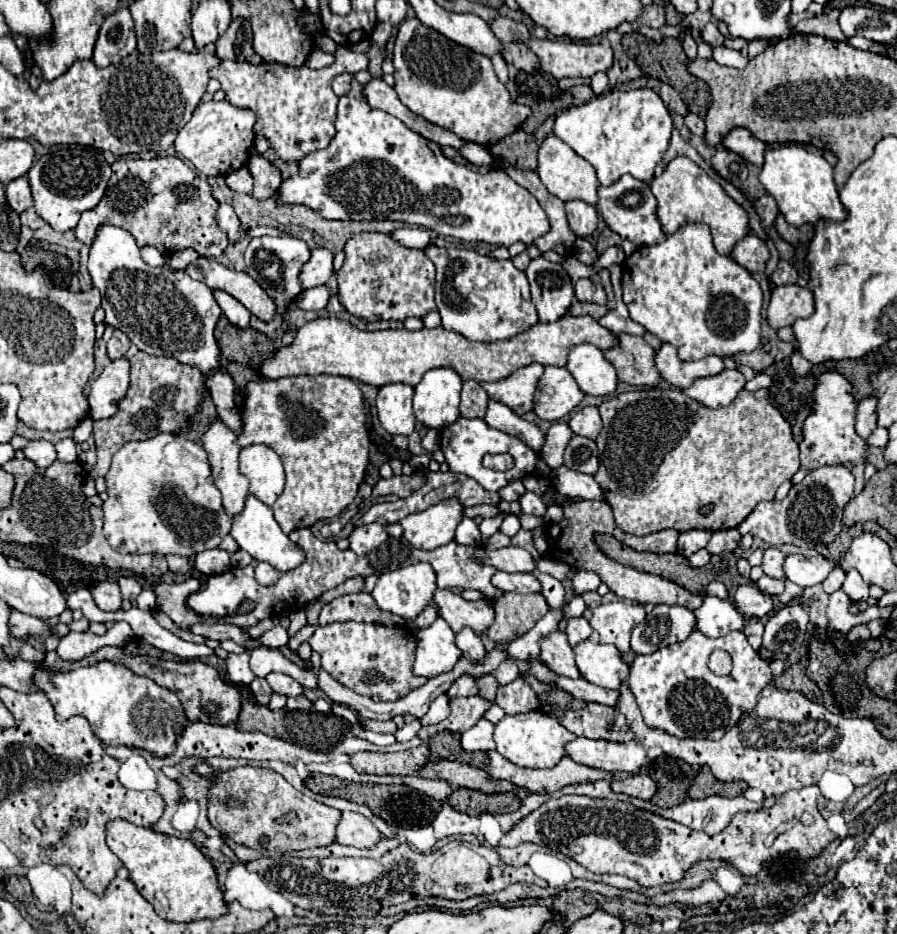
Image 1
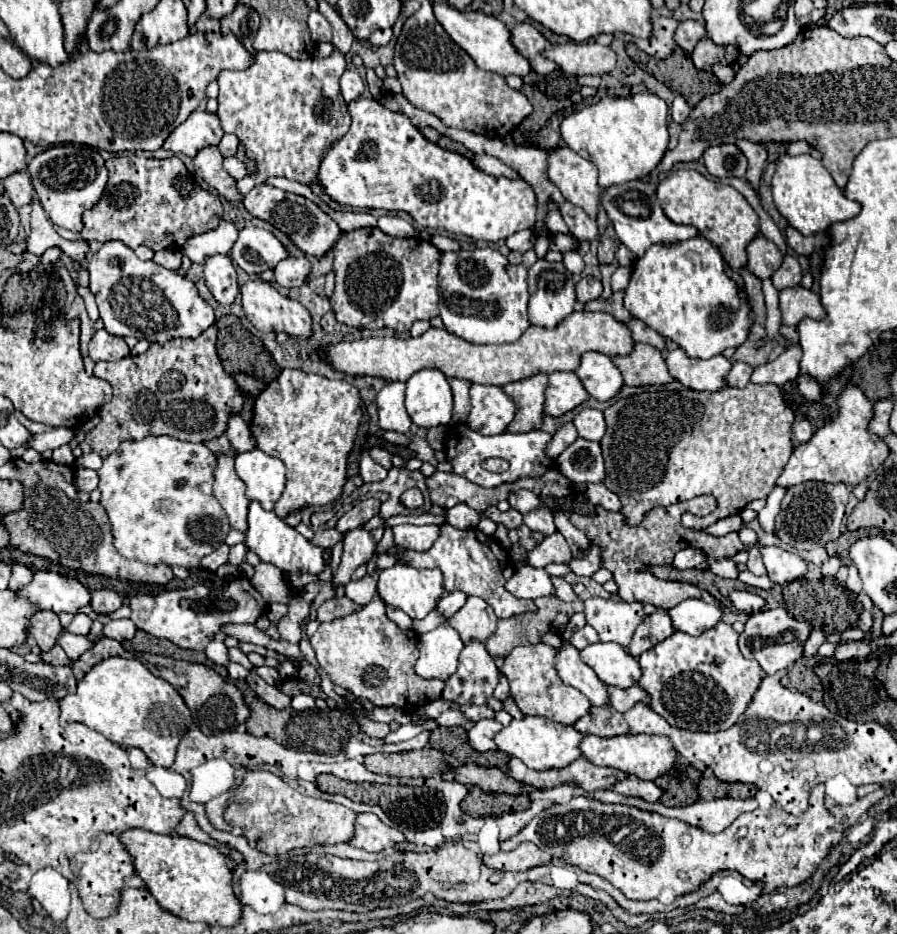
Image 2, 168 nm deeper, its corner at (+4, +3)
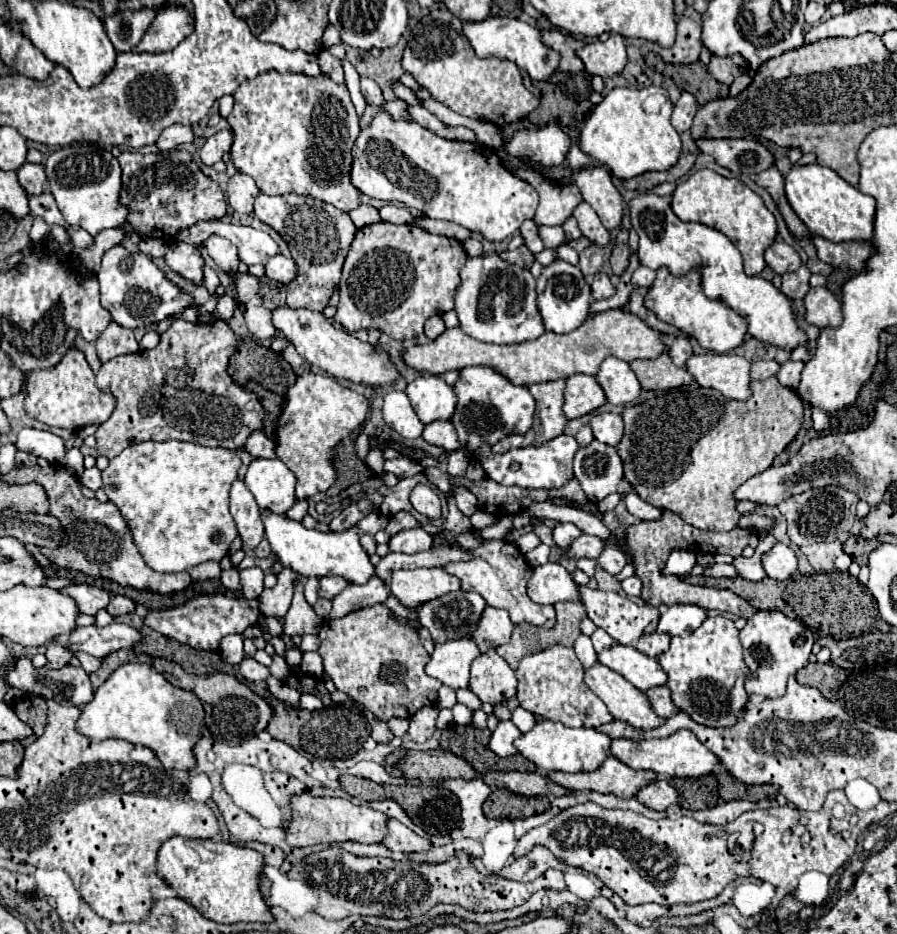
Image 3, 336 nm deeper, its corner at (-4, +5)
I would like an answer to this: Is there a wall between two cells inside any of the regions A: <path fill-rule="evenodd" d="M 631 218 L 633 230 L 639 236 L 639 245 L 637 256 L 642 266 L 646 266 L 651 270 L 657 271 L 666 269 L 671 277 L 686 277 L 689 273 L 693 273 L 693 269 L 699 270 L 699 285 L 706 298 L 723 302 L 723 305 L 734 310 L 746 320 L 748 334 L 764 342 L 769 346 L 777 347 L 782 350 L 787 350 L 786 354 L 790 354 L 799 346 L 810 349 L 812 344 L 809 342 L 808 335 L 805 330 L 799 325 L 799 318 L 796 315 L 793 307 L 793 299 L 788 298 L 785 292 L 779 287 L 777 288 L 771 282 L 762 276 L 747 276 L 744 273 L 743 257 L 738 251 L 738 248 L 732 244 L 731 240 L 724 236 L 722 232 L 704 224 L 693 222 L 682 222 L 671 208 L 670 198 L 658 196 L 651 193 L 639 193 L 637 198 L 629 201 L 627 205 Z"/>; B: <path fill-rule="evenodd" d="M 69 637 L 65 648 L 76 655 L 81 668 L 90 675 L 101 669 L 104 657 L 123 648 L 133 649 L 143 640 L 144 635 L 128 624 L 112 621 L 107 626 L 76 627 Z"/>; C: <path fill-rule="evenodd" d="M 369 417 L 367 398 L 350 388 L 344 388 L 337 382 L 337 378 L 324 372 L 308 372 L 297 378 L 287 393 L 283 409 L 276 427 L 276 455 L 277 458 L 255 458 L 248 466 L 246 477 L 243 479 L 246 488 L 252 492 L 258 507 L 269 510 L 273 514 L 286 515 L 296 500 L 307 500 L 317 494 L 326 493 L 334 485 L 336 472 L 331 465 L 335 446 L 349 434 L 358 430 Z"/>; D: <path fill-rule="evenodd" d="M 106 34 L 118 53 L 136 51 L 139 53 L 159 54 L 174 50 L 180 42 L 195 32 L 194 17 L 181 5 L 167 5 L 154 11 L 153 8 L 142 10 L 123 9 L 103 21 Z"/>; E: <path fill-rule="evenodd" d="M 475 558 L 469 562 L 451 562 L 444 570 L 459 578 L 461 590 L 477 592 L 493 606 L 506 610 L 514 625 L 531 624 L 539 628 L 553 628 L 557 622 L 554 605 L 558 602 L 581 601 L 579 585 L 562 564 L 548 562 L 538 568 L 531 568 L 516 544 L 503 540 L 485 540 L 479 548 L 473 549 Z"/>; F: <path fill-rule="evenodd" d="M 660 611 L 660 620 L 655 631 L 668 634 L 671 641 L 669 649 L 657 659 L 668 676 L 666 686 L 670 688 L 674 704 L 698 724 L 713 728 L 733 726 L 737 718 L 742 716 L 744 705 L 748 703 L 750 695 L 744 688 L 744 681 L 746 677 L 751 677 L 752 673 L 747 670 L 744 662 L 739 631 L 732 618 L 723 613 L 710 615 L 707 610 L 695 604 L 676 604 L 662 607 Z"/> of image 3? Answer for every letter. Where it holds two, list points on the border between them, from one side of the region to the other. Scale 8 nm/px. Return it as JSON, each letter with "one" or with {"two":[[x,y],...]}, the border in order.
{"A":"one","B":{"two":[[75,654],[77,652],[87,652],[96,657],[103,658]]},"C":{"two":[[277,458],[287,467],[296,480],[294,486],[296,499]]},"D":{"two":[[157,11],[136,44],[135,50]]},"E":{"two":[[533,569],[526,585],[527,594],[537,603],[553,605]]},"F":{"two":[[708,614],[698,627],[686,635],[671,637]]}}

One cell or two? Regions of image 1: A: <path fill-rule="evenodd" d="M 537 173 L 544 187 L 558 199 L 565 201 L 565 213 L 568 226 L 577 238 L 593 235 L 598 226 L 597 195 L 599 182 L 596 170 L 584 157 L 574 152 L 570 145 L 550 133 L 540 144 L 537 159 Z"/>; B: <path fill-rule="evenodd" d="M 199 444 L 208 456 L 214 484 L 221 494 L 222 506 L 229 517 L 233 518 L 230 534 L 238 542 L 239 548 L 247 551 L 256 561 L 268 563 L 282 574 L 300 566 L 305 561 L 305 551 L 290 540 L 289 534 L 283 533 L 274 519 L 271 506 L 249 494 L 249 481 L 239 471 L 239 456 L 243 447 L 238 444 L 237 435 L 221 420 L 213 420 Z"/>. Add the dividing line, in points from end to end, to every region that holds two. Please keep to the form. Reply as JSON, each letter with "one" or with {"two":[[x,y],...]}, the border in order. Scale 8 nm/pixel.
{"A":{"two":[[565,202],[578,199],[596,208]]},"B":{"two":[[248,493],[242,509],[232,517]]}}

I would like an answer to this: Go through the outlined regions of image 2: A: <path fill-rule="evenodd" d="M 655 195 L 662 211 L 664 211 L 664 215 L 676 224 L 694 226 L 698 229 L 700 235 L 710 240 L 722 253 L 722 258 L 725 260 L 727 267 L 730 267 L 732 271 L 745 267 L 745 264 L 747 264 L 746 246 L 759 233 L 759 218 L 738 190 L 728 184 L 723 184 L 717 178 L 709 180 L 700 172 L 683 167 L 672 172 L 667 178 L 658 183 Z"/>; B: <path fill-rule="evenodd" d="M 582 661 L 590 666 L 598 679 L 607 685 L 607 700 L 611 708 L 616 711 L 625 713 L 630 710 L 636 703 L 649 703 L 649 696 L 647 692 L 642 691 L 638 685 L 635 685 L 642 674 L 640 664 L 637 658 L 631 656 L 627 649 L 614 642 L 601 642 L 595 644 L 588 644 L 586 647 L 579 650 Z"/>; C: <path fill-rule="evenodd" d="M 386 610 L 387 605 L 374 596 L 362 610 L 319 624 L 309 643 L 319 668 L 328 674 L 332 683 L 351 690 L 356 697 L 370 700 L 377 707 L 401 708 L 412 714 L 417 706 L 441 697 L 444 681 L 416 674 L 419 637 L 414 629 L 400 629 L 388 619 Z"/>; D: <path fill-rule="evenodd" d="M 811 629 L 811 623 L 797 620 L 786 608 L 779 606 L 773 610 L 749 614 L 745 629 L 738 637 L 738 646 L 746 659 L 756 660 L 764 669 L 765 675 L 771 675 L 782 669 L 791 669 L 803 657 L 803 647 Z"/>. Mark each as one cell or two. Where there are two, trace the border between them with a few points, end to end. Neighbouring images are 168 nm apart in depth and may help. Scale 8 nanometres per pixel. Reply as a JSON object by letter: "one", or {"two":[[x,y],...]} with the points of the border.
{"A":"one","B":{"two":[[607,685],[621,688],[634,685]]},"C":"one","D":"one"}

